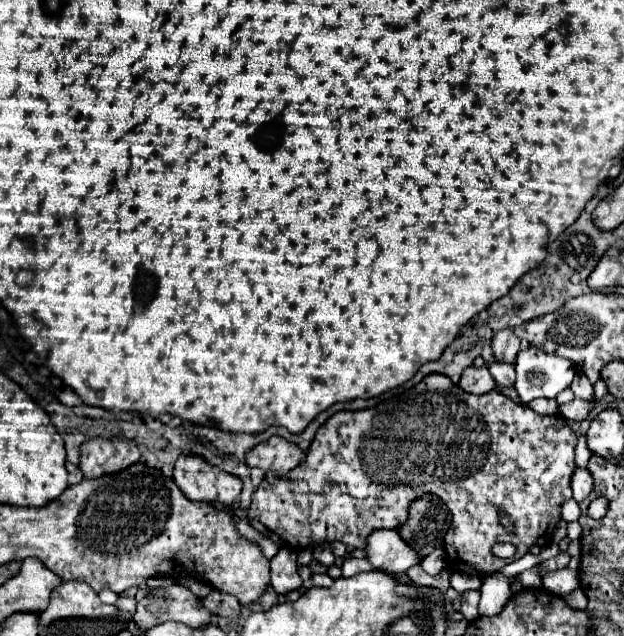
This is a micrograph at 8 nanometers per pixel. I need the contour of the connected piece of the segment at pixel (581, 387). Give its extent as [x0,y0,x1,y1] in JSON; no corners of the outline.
[570,373,594,399]

